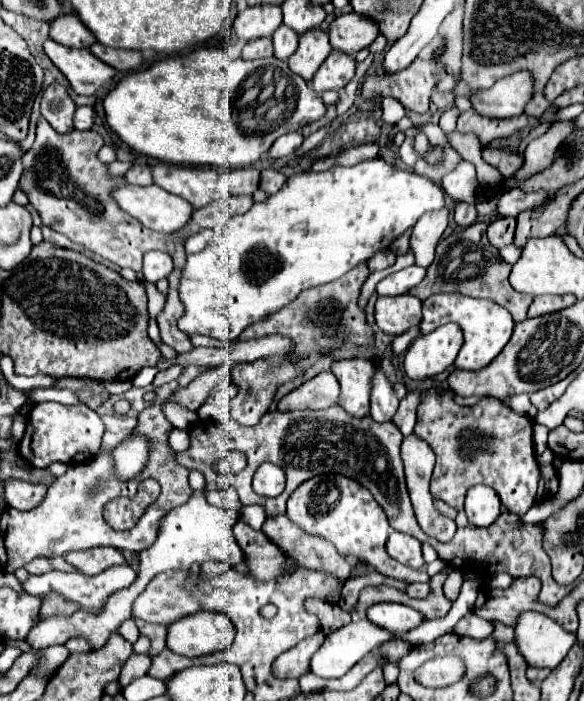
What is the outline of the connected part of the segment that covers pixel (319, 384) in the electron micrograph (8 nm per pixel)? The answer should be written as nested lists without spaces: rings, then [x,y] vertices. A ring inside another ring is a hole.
[[[322,371],[278,401],[278,411],[328,409],[338,403],[340,385],[330,371]]]

